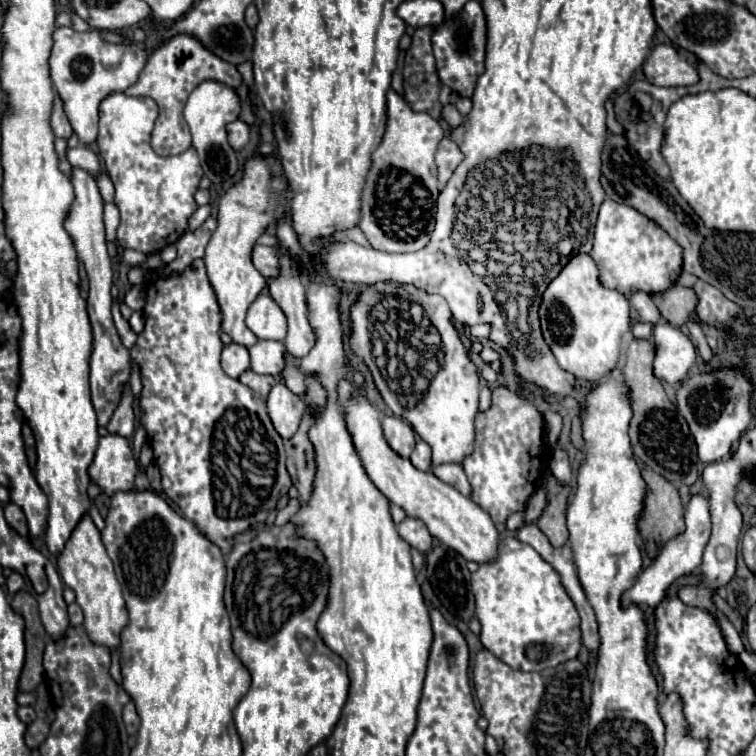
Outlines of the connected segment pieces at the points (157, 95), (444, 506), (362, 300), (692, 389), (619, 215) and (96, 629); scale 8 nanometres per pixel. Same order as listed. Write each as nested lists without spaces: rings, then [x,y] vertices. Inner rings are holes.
[[[178,33],[170,39],[166,39],[148,57],[144,69],[140,71],[138,81],[124,91],[126,95],[136,95],[136,97],[146,95],[146,97],[154,99],[156,105],[160,107],[160,115],[158,115],[154,131],[152,131],[152,149],[158,155],[178,155],[192,145],[192,137],[190,137],[182,111],[188,101],[188,95],[202,81],[218,81],[218,83],[224,83],[224,85],[236,89],[236,87],[240,87],[242,77],[234,65],[220,61],[220,57],[216,57],[214,53],[208,53],[208,49],[204,49],[204,45],[200,45],[200,41],[196,41],[196,37]]]
[[[340,381],[338,395],[364,469],[372,483],[390,499],[390,503],[402,507],[408,517],[424,521],[432,537],[450,549],[456,549],[456,553],[460,553],[466,561],[476,561],[478,565],[494,561],[498,549],[498,529],[488,513],[484,513],[484,509],[458,493],[454,487],[442,483],[434,473],[422,473],[408,459],[396,455],[382,435],[380,411],[352,383]]]
[[[384,283],[370,285],[370,287],[358,297],[358,301],[354,303],[354,307],[350,309],[350,319],[352,319],[350,345],[352,345],[352,351],[354,351],[356,355],[360,355],[360,357],[364,359],[364,363],[370,367],[372,377],[374,377],[374,383],[376,383],[380,395],[384,397],[386,405],[392,409],[392,413],[394,413],[396,417],[404,419],[404,421],[420,435],[420,439],[424,439],[424,441],[432,447],[432,467],[442,465],[442,463],[462,463],[464,457],[468,457],[468,453],[472,453],[472,445],[474,445],[474,417],[476,417],[476,413],[478,413],[478,389],[480,389],[476,365],[470,361],[468,349],[462,345],[462,341],[460,341],[460,337],[458,337],[458,331],[456,331],[456,327],[454,327],[454,323],[452,323],[452,313],[450,313],[450,309],[448,309],[446,301],[444,301],[440,295],[430,295],[430,293],[420,291],[420,289],[412,287],[412,285],[404,285],[404,291],[378,291],[380,285],[384,285]],[[412,303],[416,303],[416,305],[422,307],[424,319],[430,321],[430,327],[424,327],[424,325],[422,325],[422,319],[416,321],[416,319],[410,315],[408,309],[410,309]]]
[[[740,369],[696,373],[680,383],[680,389],[676,393],[678,399],[676,405],[680,415],[686,419],[690,433],[694,435],[698,447],[698,459],[702,463],[714,463],[730,455],[732,443],[738,441],[740,435],[746,431],[746,427],[752,423],[750,395],[752,395],[752,383]]]
[[[608,199],[598,213],[590,257],[600,269],[600,283],[620,291],[626,299],[630,299],[634,291],[654,295],[670,289],[682,271],[682,249],[664,233],[664,229],[660,229],[660,225],[630,205],[616,205],[616,201]]]
[[[84,515],[78,521],[64,549],[58,553],[58,573],[62,581],[76,591],[76,603],[84,611],[84,627],[88,631],[88,637],[98,645],[116,649],[120,645],[120,631],[128,623],[128,613],[120,583],[114,573],[112,559],[108,557],[104,543],[100,539],[100,531],[96,529],[90,515]]]

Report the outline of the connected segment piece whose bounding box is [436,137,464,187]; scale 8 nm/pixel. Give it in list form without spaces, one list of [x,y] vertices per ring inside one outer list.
[[[444,137],[444,139],[440,141],[438,151],[436,151],[436,165],[438,165],[438,179],[440,179],[440,185],[442,185],[442,187],[444,187],[446,181],[452,177],[454,169],[460,165],[462,157],[464,157],[464,155],[460,153],[458,145],[456,145],[452,139]]]

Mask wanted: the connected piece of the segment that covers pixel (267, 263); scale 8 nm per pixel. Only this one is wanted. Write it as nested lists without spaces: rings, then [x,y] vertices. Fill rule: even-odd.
[[[254,245],[252,249],[252,265],[266,277],[276,277],[278,275],[278,257],[276,257],[276,247],[264,247],[264,245]]]

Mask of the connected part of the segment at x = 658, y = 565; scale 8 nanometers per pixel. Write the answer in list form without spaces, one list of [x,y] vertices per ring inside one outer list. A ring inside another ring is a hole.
[[[694,495],[690,499],[690,503],[686,505],[686,529],[684,533],[678,535],[678,539],[670,539],[664,549],[660,551],[660,555],[650,563],[650,567],[646,567],[634,581],[634,585],[630,589],[626,589],[622,593],[622,599],[620,599],[620,605],[622,609],[626,609],[628,605],[638,605],[638,607],[650,607],[654,609],[664,597],[666,597],[666,591],[670,587],[672,581],[676,581],[680,575],[688,575],[692,573],[694,569],[700,567],[700,561],[702,561],[702,551],[708,543],[708,537],[710,537],[710,511],[708,511],[708,501],[700,495]]]

